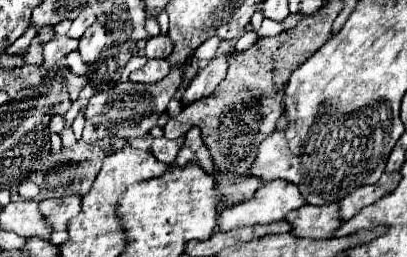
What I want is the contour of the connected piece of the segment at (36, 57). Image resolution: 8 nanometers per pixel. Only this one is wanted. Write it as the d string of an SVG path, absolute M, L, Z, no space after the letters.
M35 38L33 40L33 44L29 46L29 50L27 50L27 54L23 56L23 60L27 62L27 64L33 64L33 66L41 66L43 64L43 46L41 46L41 42Z

